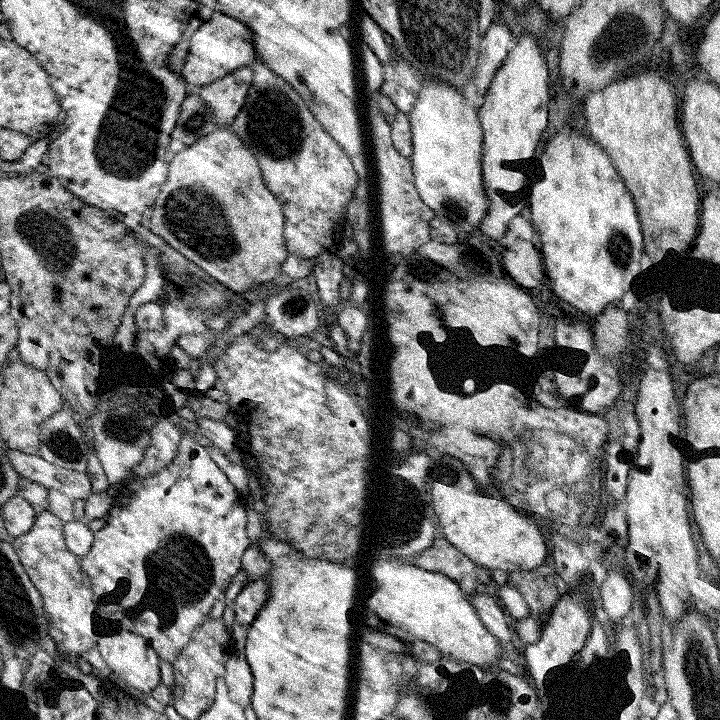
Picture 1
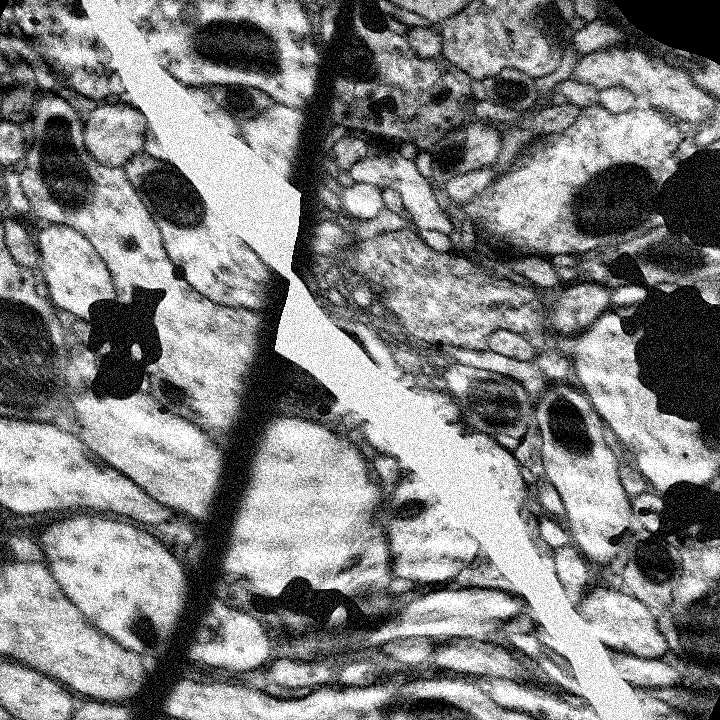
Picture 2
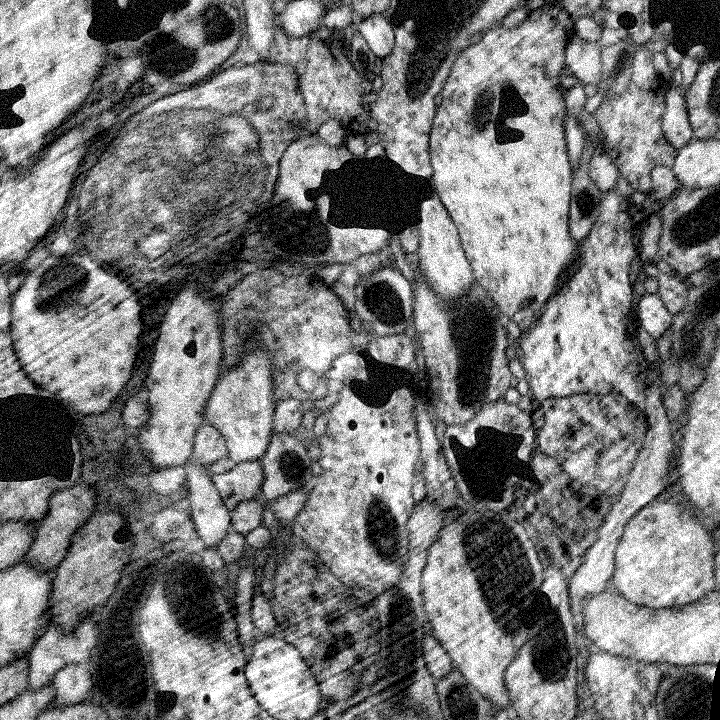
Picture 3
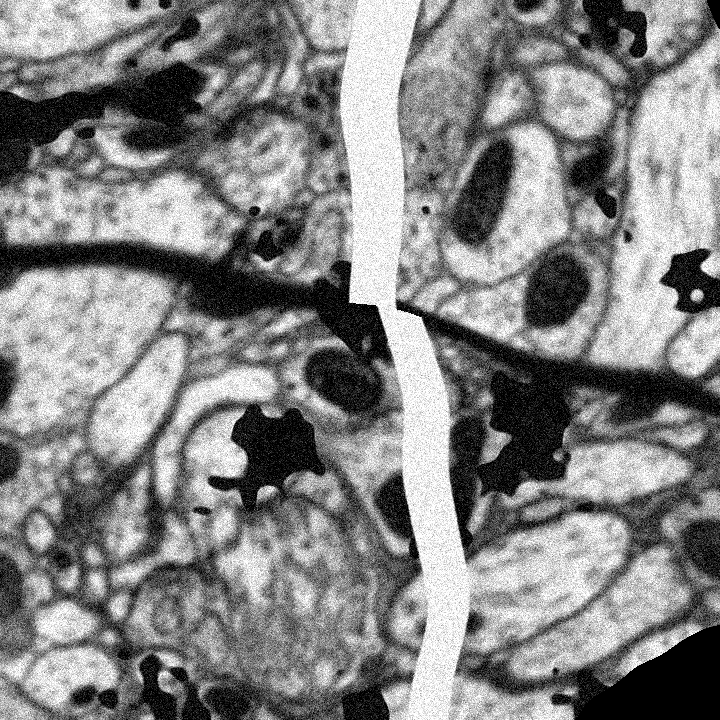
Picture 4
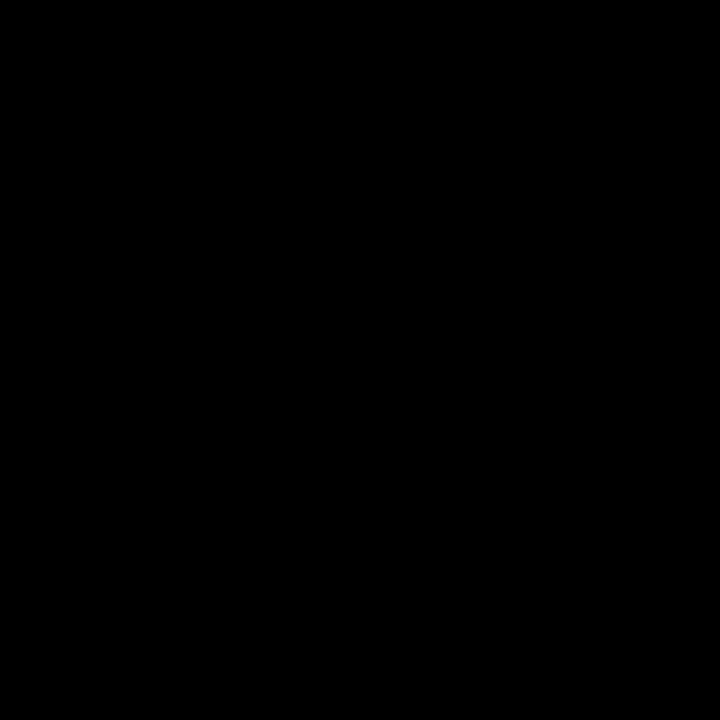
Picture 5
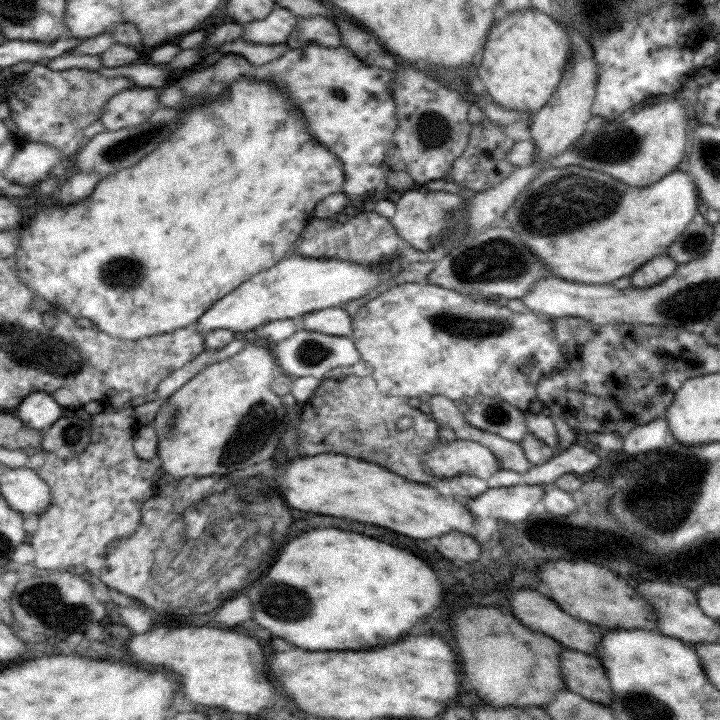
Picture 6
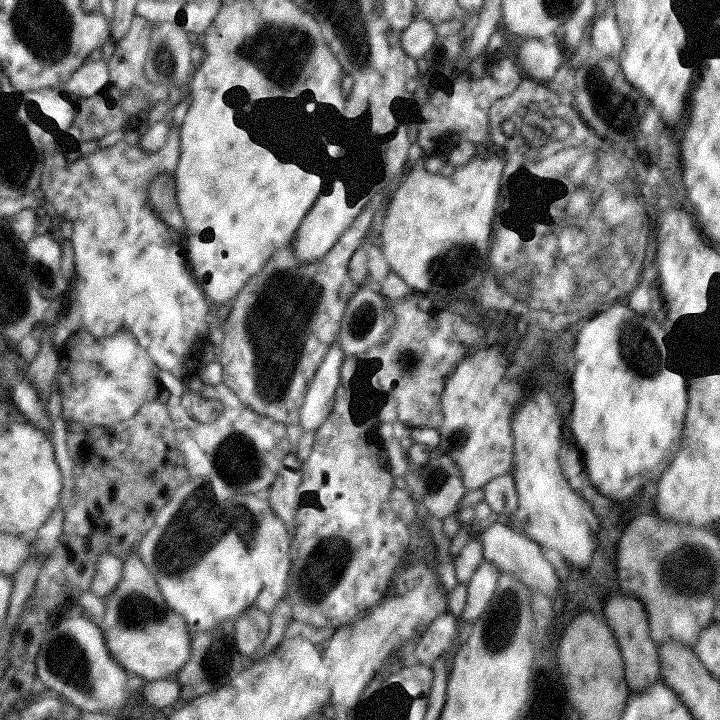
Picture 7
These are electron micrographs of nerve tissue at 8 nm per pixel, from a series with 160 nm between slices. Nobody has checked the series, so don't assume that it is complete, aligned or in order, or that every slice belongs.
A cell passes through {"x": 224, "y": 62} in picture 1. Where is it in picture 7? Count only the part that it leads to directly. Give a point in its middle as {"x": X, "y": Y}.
{"x": 140, "y": 633}

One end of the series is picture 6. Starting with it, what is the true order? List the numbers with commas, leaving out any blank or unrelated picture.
6, 3, 7, 4, 1, 2

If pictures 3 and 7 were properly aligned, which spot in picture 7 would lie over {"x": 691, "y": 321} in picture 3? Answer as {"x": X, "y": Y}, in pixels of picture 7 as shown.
{"x": 0, "y": 247}

